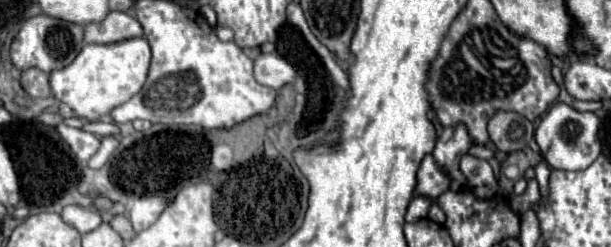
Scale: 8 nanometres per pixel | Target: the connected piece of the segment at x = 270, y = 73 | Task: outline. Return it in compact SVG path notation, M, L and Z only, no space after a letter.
M262 53L254 59L254 77L260 85L280 89L294 81L296 69L276 53L268 53L268 55Z

